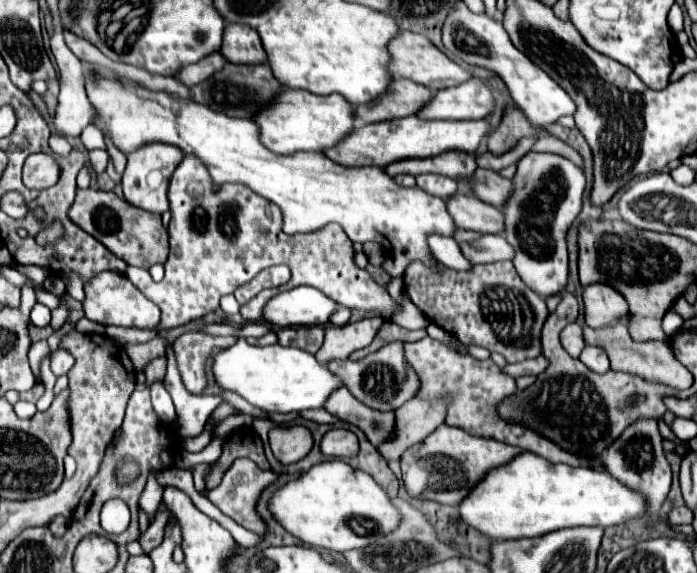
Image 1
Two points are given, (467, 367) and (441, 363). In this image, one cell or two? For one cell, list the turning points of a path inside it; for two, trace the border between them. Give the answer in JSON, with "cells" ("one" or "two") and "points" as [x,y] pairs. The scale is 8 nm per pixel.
{"cells":"one","points":[[466,363]]}

